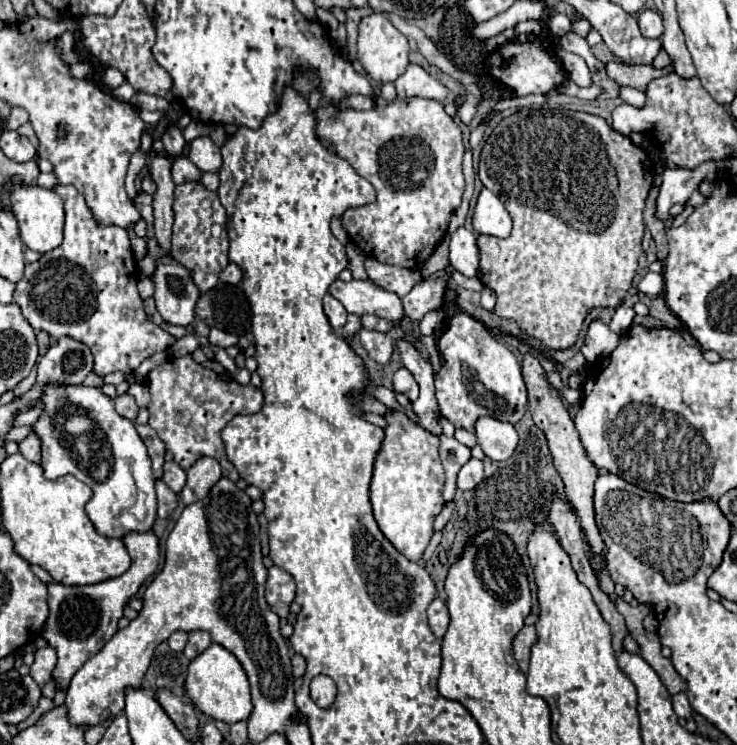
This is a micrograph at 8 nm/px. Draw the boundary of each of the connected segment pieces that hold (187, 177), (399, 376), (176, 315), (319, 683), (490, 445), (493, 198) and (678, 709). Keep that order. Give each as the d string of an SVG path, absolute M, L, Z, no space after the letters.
M176 158L172 162L172 180L176 184L200 180L200 178L202 178L202 170L198 170L198 166L194 162L190 162L188 158Z
M400 368L394 372L394 392L406 394L410 398L410 402L414 402L418 398L418 384L406 368Z
M168 254L156 260L152 276L154 300L156 310L168 324L188 326L194 320L194 306L200 298L200 290L194 286L192 276L192 270L186 270Z
M318 674L312 678L312 700L318 704L318 706L330 706L332 700L334 700L334 694L336 694L336 686L334 686L334 680L324 676L324 674Z
M478 418L474 424L478 444L484 454L492 460L506 460L514 454L518 444L518 434L512 424L500 422L496 418Z
M482 188L474 214L472 214L472 226L478 234L488 234L496 238L510 236L512 220L504 204L496 194L492 194L488 188Z
M684 692L672 696L672 706L674 706L674 712L676 712L678 716L682 716L682 718L686 718L686 720L692 718L692 706L690 706L690 702L688 702L688 698L686 698Z

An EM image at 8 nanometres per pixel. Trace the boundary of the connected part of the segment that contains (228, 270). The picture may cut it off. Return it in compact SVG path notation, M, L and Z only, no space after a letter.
M228 262L228 266L220 274L220 280L226 284L238 284L242 280L242 270L234 262Z

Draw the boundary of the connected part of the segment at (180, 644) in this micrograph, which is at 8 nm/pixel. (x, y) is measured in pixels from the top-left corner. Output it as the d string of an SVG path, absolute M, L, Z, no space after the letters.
M174 632L170 638L168 638L168 646L174 650L174 652L182 652L184 646L188 642L188 634L186 632Z

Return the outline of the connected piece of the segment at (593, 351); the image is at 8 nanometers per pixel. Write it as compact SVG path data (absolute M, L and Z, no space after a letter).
M592 320L588 324L588 332L580 352L588 362L596 362L608 356L618 346L618 342L620 342L620 336L614 334L602 320Z

